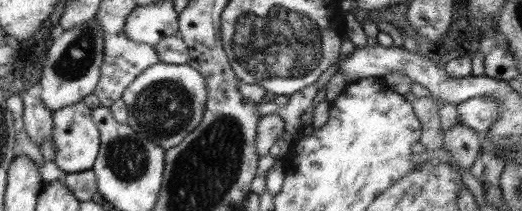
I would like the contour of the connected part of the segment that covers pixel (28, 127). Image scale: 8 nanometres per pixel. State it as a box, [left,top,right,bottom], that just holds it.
[17,89,53,146]

